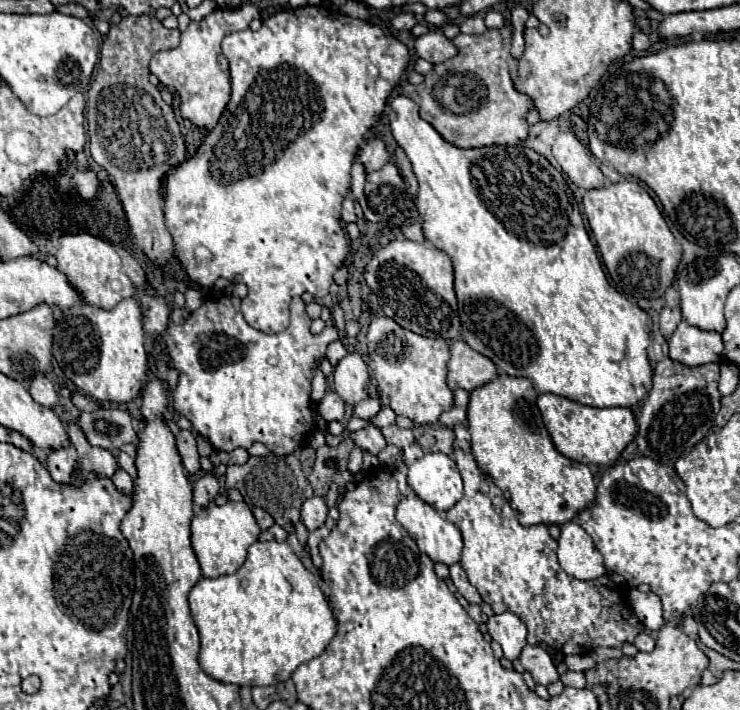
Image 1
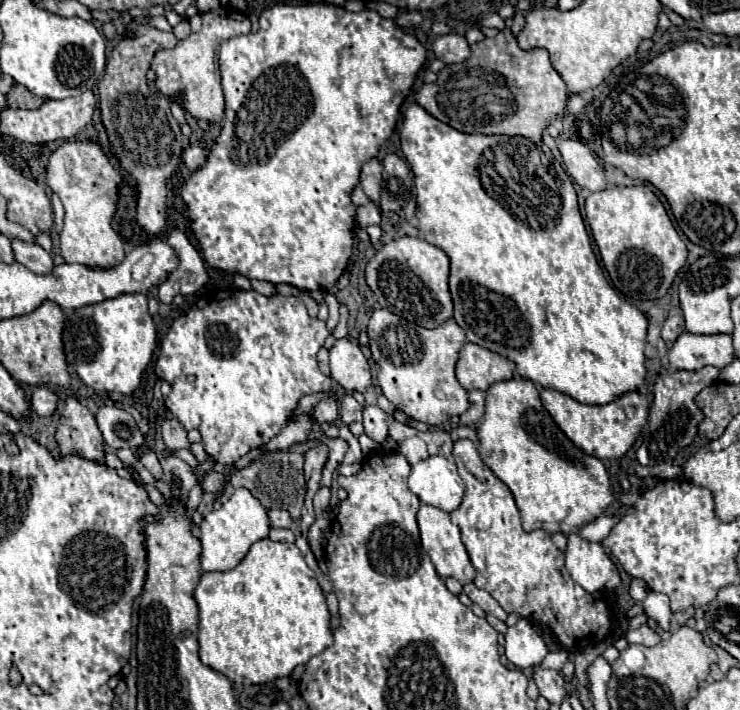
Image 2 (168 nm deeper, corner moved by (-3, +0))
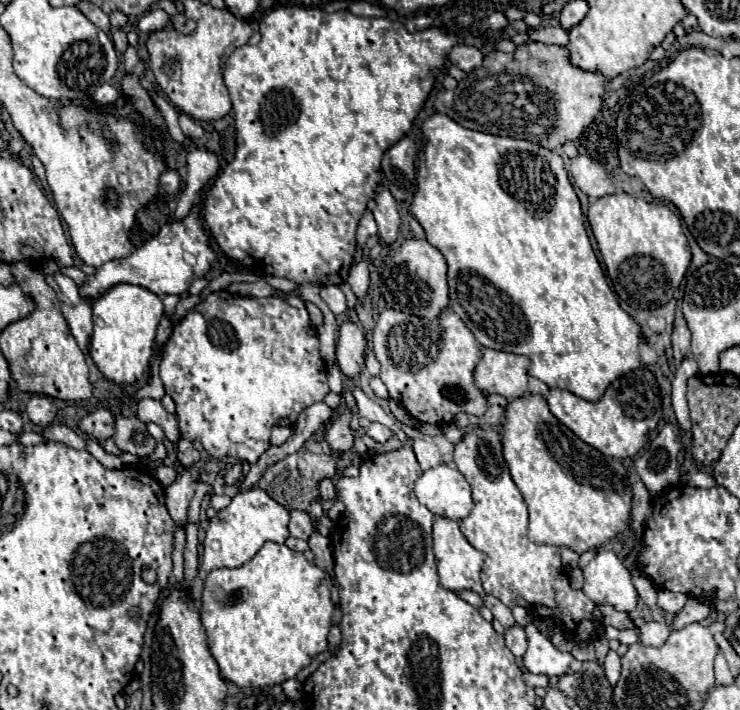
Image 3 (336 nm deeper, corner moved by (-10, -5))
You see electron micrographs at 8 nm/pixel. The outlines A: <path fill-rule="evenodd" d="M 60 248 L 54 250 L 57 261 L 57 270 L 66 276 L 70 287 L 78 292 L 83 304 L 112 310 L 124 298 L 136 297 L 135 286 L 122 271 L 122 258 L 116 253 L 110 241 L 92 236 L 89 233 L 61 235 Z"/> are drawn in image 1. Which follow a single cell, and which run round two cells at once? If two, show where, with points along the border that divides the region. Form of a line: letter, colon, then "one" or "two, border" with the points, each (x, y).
A: one

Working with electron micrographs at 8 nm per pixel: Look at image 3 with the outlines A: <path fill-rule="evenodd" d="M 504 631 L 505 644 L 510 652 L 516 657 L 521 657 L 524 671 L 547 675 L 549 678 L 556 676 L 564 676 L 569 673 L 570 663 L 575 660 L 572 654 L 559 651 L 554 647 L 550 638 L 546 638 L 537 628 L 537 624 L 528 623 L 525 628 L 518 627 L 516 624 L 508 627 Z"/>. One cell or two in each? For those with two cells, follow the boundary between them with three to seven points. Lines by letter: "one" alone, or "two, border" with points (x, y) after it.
A: two, border (524, 628), (526, 647), (521, 658)

